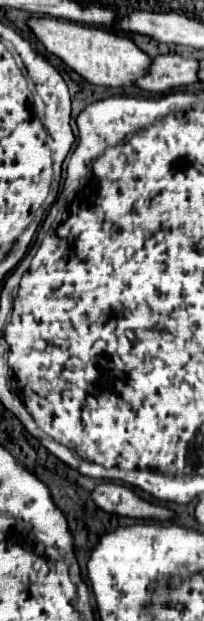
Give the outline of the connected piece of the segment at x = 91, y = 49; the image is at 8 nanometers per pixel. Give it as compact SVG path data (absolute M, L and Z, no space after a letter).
M29 18L27 26L49 54L61 58L81 78L85 78L95 86L119 88L119 86L135 84L145 70L149 72L151 58L141 48L137 48L129 36L121 32L113 32L97 26L81 26L77 22L67 22L57 18Z

